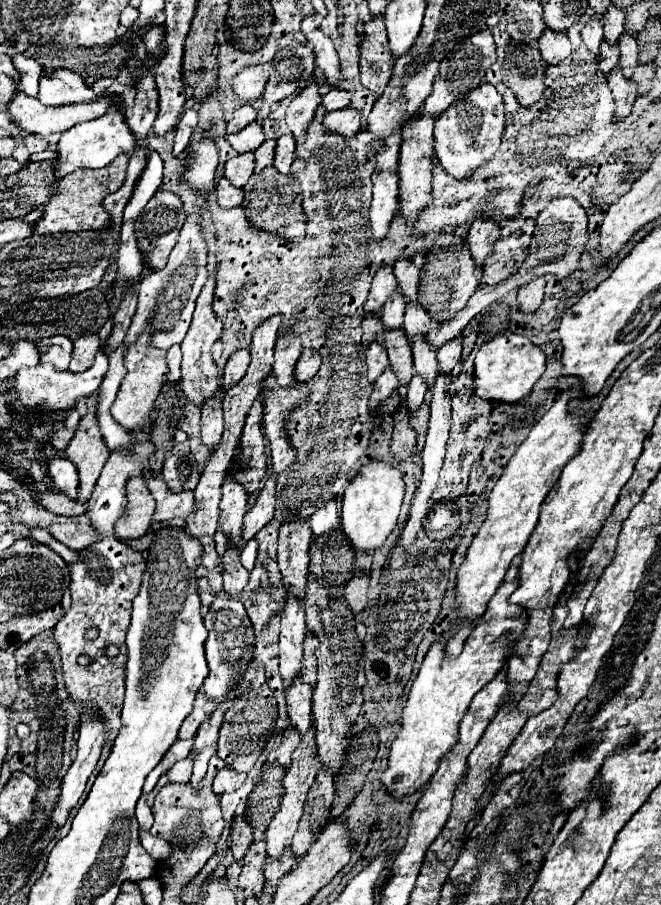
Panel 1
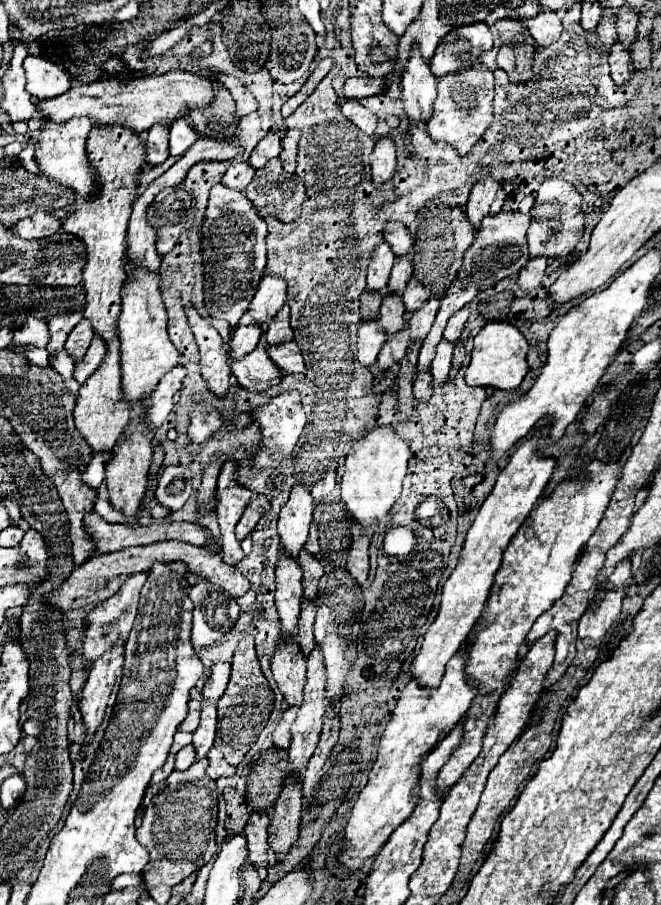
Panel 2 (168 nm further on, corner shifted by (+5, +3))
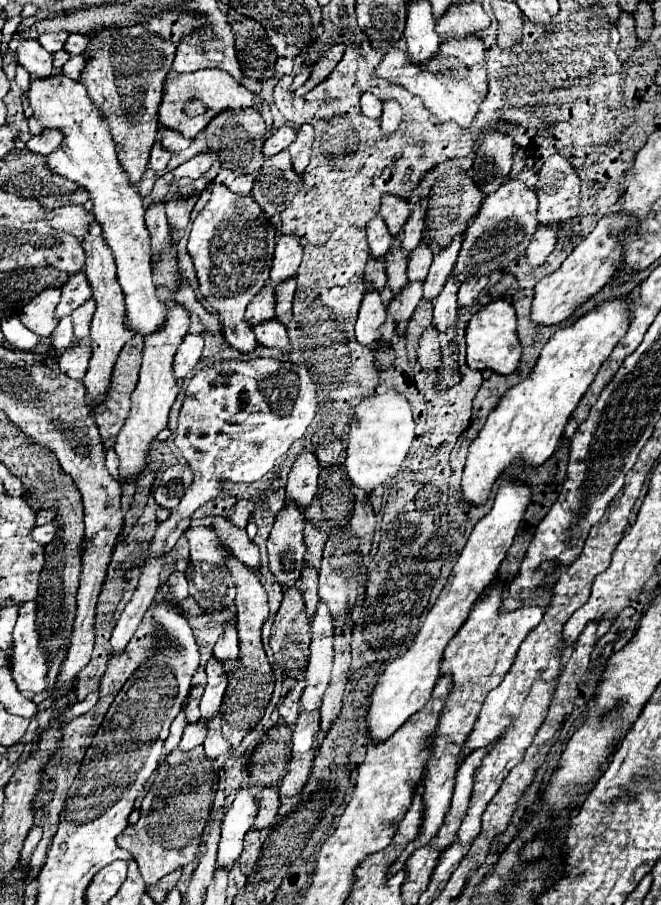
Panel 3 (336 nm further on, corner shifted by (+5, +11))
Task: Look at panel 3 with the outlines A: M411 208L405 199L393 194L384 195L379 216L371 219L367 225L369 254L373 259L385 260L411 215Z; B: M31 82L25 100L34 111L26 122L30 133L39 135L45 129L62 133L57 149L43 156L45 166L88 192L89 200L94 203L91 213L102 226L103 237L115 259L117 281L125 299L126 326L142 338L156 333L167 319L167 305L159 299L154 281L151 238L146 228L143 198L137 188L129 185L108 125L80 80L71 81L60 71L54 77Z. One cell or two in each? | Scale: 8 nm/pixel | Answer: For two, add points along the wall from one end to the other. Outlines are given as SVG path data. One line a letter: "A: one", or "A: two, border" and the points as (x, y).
A: two, border (378, 216), (385, 222), (387, 229), (395, 237)
B: one

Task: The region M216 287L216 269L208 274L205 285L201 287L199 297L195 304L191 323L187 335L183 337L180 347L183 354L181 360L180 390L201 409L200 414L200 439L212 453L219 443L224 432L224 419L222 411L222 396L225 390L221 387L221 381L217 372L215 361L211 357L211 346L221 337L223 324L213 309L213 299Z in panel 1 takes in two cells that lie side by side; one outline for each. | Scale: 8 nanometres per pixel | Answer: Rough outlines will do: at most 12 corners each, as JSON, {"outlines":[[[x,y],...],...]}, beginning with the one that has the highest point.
{"outlines":[[[208,274],[180,347],[180,390],[202,409],[221,381],[211,346],[223,324]],[[223,387],[201,409],[200,439],[212,453],[224,432]]]}

